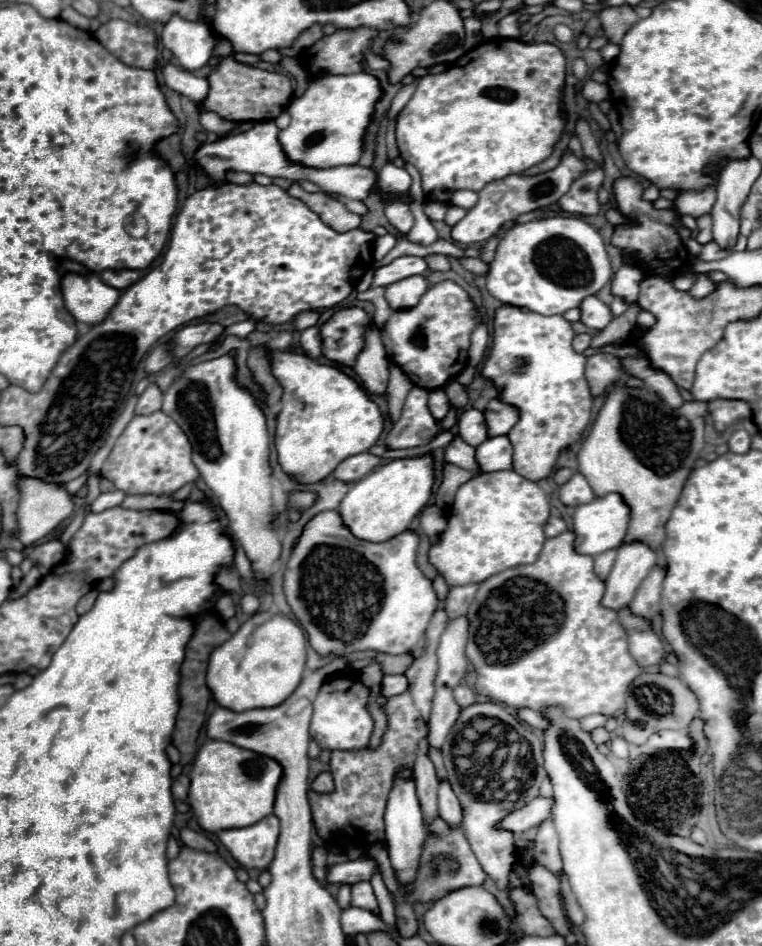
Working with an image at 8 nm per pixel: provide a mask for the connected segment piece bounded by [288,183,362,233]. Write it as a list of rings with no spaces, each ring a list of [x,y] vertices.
[[[292,183],[292,187],[288,189],[288,193],[290,193],[292,197],[304,201],[314,213],[318,213],[318,215],[322,217],[322,221],[324,221],[326,225],[330,225],[330,227],[336,229],[338,233],[356,229],[356,227],[360,225],[360,221],[362,221],[362,215],[350,213],[344,203],[340,203],[338,199],[330,197],[330,195],[324,193],[324,191],[308,193],[308,191],[304,191],[298,183]]]

